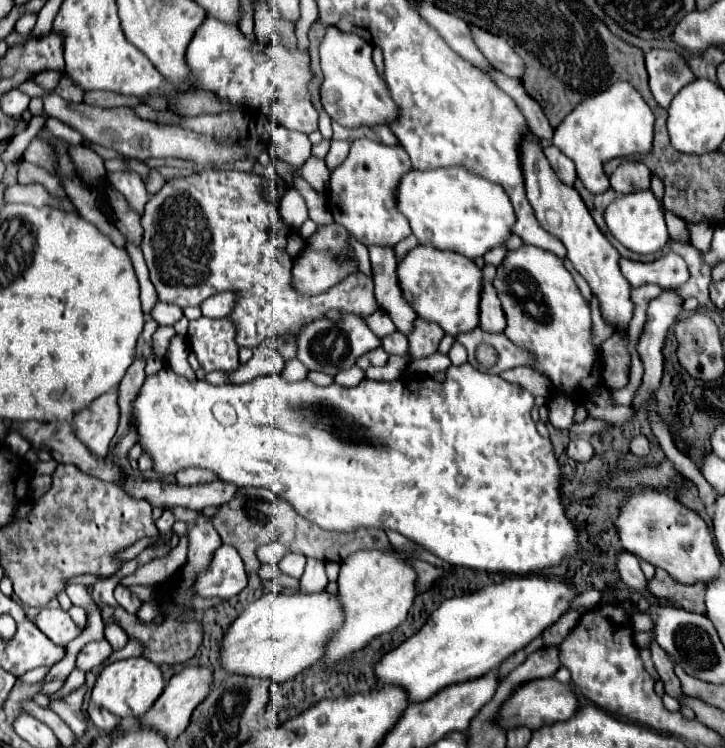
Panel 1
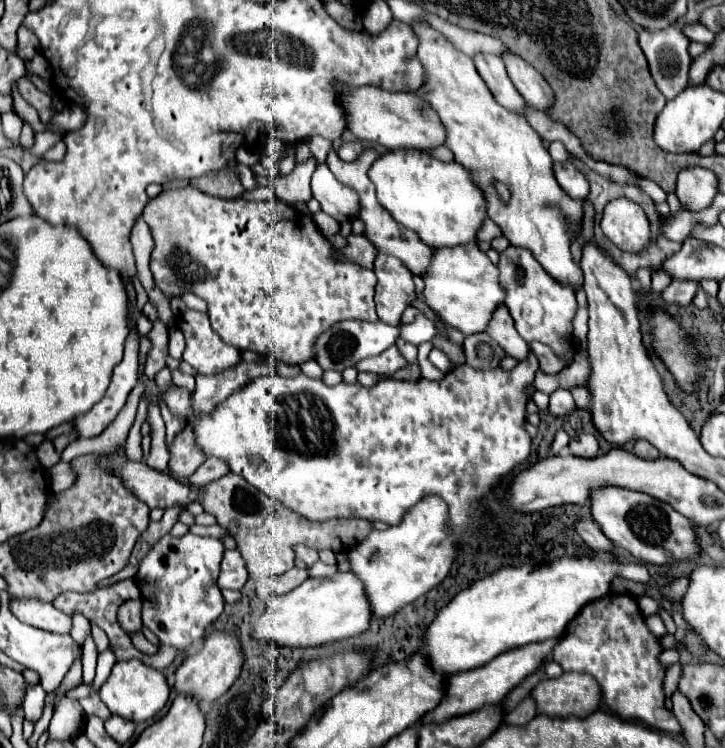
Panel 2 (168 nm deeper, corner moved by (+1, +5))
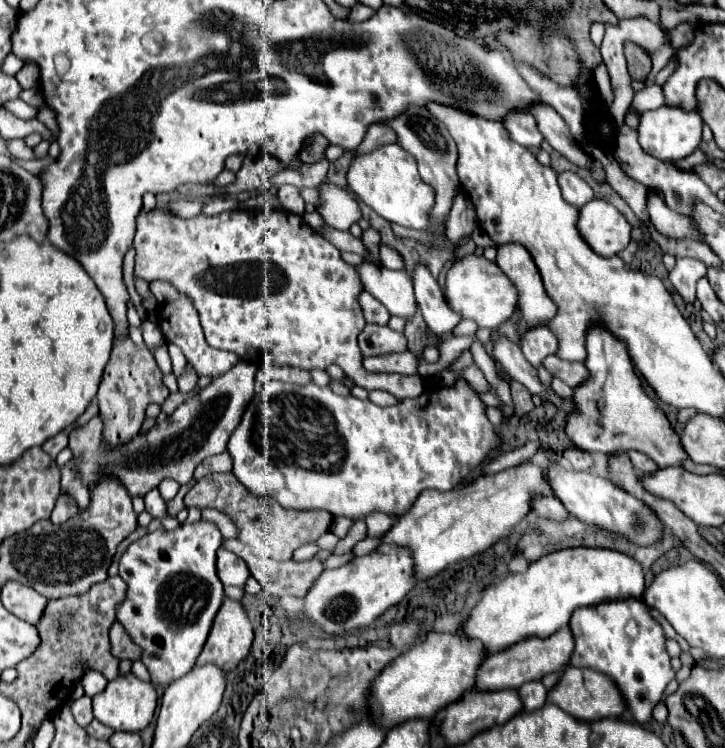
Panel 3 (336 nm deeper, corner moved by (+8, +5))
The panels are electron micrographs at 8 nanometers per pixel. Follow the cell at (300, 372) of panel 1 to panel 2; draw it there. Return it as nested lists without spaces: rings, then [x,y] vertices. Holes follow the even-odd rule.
[[[311,360],[311,362],[303,362],[303,364],[301,364],[301,372],[303,372],[305,376],[309,376],[309,378],[321,378],[325,370],[323,370],[315,360]]]

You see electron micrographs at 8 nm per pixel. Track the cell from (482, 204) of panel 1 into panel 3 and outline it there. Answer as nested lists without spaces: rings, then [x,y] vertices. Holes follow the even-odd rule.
[[[388,144],[364,156],[356,156],[348,170],[348,186],[364,204],[368,204],[388,222],[404,228],[430,230],[430,212],[436,202],[436,192],[422,182],[414,156],[402,150],[398,144]]]

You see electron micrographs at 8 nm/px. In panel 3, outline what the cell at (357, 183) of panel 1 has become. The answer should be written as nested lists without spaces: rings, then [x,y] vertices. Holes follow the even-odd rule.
[[[416,262],[412,270],[412,278],[414,278],[416,302],[428,330],[434,332],[436,336],[450,334],[452,328],[460,322],[460,316],[456,316],[456,312],[448,308],[442,296],[442,288],[430,274],[430,268],[424,262]]]

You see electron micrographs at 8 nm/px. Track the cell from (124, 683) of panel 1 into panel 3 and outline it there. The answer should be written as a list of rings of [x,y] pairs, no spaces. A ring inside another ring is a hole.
[[[132,672],[118,676],[114,680],[108,682],[108,686],[94,696],[94,716],[112,726],[114,730],[128,730],[128,732],[138,732],[142,728],[146,728],[154,716],[158,704],[158,694],[152,682],[142,682],[140,678],[136,678]]]

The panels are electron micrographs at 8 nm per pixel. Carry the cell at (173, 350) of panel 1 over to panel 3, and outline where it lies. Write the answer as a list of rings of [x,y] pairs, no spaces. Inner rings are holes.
[[[188,370],[184,376],[180,376],[178,378],[178,388],[180,388],[180,392],[184,392],[184,394],[192,394],[194,392],[194,388],[196,388],[196,372],[194,370]]]

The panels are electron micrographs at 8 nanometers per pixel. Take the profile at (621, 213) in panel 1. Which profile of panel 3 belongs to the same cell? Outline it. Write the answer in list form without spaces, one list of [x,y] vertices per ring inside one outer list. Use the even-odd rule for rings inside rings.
[[[590,200],[580,208],[578,230],[594,252],[600,256],[614,256],[628,246],[632,226],[612,204]]]

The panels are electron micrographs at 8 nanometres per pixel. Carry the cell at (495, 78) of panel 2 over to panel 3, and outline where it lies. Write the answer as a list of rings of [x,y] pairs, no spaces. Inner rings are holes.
[[[514,110],[514,112],[506,114],[504,126],[510,132],[512,140],[518,144],[524,144],[526,148],[540,146],[544,140],[540,136],[540,130],[536,128],[536,120],[526,110]]]

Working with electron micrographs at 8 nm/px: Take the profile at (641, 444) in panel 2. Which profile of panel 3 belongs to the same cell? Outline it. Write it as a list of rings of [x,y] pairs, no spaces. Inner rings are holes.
[[[630,450],[628,456],[630,456],[630,460],[632,460],[632,464],[634,464],[634,468],[636,468],[638,472],[654,472],[654,470],[658,468],[646,454],[642,454],[642,452],[638,452],[638,450]]]

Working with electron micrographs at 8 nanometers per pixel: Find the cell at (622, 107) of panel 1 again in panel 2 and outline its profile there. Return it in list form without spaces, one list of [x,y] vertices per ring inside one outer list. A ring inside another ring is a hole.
[[[551,142],[549,144],[549,154],[551,154],[553,162],[567,162],[571,158],[571,154],[567,152],[567,148],[561,142]]]

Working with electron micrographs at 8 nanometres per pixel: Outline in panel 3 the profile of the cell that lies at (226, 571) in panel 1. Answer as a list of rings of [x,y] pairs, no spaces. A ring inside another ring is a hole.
[[[226,548],[218,550],[216,568],[218,568],[218,578],[224,586],[244,588],[244,584],[250,576],[250,570],[248,570],[246,562],[242,558],[238,558],[234,552],[228,552]]]

